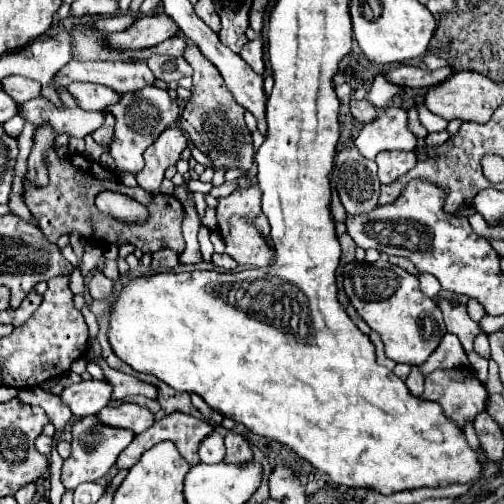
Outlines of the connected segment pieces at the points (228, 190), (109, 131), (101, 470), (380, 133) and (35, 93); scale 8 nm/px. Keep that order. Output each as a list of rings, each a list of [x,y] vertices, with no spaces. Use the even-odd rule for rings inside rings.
[[[237,179],[232,182],[224,182],[221,186],[213,187],[209,194],[215,198],[227,197],[238,188]]]
[[[107,115],[107,117],[105,117],[105,123],[103,123],[97,131],[91,133],[91,137],[95,139],[95,143],[107,147],[107,145],[111,143],[111,139],[113,139],[113,125],[115,125],[113,115]]]
[[[87,415],[85,419],[77,419],[71,429],[71,457],[63,461],[63,473],[61,473],[61,483],[65,489],[75,489],[79,483],[85,481],[99,481],[109,473],[109,469],[115,465],[119,453],[133,441],[135,433],[129,429],[121,427],[105,427],[97,419],[97,415]]]
[[[387,107],[379,111],[377,119],[361,129],[355,145],[367,159],[375,159],[381,151],[413,151],[417,137],[407,125],[407,109]]]
[[[9,77],[1,81],[1,87],[5,87],[7,95],[15,101],[15,103],[25,103],[33,97],[39,97],[41,85],[37,81],[25,79],[25,77]]]

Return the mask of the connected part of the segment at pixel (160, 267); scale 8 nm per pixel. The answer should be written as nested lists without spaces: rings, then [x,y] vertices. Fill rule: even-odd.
[[[161,249],[153,253],[153,261],[151,261],[153,271],[171,271],[177,265],[179,265],[179,253],[175,253],[173,249]]]

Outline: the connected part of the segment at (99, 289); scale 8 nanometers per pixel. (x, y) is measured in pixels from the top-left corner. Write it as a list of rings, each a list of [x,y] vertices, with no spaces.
[[[97,271],[91,279],[89,279],[89,295],[91,297],[97,297],[97,299],[103,299],[103,297],[111,297],[111,291],[113,291],[113,281],[109,281],[101,271]]]

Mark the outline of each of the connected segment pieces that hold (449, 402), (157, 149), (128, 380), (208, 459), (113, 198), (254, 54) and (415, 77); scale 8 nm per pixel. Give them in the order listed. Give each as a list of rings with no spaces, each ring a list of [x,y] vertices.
[[[437,369],[433,373],[429,373],[425,377],[425,391],[421,395],[421,399],[425,401],[435,401],[441,405],[443,415],[447,419],[451,419],[453,423],[457,423],[461,429],[465,429],[465,425],[473,423],[475,417],[485,411],[487,407],[487,391],[483,387],[483,383],[475,377],[475,373],[471,369]]]
[[[165,129],[144,153],[145,167],[135,176],[138,185],[153,195],[161,193],[160,187],[167,167],[179,161],[181,151],[187,145],[187,135],[181,129]]]
[[[103,363],[103,373],[105,373],[105,379],[109,379],[109,383],[113,383],[111,387],[113,387],[113,399],[115,401],[123,401],[123,399],[133,397],[133,395],[145,395],[147,399],[157,399],[157,389],[149,383],[139,381],[133,375],[115,371],[105,363]]]
[[[213,431],[199,447],[201,463],[219,463],[225,457],[225,445],[219,431]]]
[[[101,191],[95,199],[95,205],[101,213],[111,215],[115,219],[121,221],[145,221],[147,219],[147,211],[141,203],[129,199],[127,195],[121,195],[117,191]]]
[[[253,39],[249,41],[243,51],[241,51],[241,57],[245,59],[245,63],[251,65],[251,69],[259,75],[263,75],[265,71],[265,61],[263,61],[263,39]]]
[[[401,65],[401,67],[393,69],[393,71],[389,71],[385,77],[387,77],[387,81],[391,81],[395,85],[429,89],[429,87],[441,85],[441,81],[445,81],[451,73],[453,73],[451,67],[443,67],[443,69],[437,69],[437,71],[427,71],[427,69],[417,69],[417,67]]]

